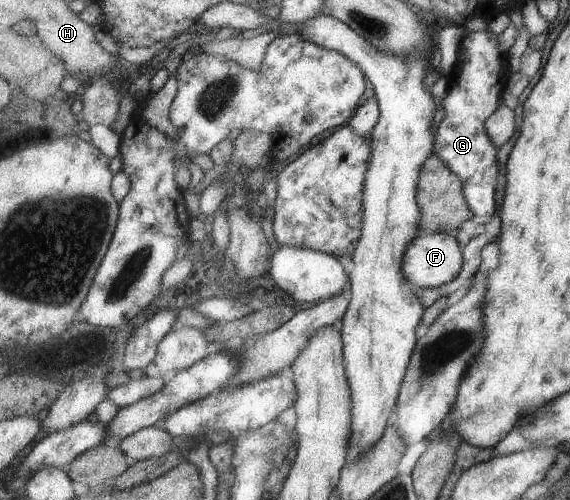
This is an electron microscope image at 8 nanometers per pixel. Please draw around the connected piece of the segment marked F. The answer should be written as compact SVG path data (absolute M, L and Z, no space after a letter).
M448 232L422 233L418 239L410 245L406 255L406 276L416 288L438 288L455 281L462 272L465 263L465 253L462 242L449 235Z

